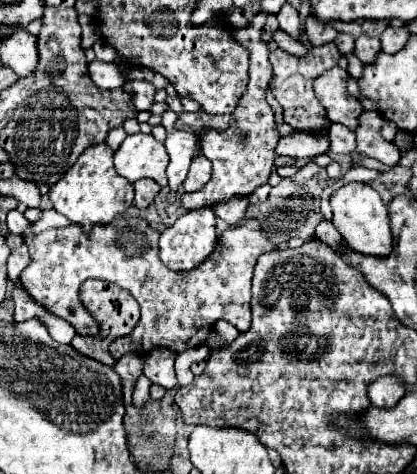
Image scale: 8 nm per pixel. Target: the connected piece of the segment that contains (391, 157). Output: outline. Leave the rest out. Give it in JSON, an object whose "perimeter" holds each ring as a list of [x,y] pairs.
{"perimeter":[[[364,111],[358,117],[360,125],[356,129],[356,137],[358,137],[358,147],[356,151],[368,157],[374,157],[378,161],[382,161],[384,165],[396,165],[400,161],[400,151],[394,147],[394,143],[386,141],[380,135],[380,127],[382,127],[382,117],[374,115],[374,111]]]}

